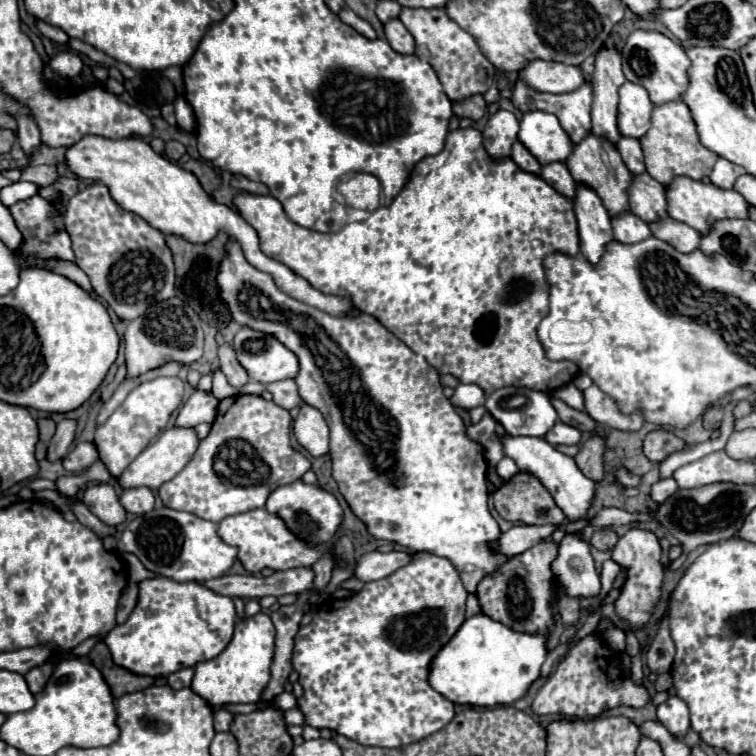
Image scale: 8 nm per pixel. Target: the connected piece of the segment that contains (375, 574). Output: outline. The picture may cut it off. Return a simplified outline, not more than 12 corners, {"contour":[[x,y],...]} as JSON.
{"contour":[[370,552],[356,562],[362,582],[380,580],[414,560],[414,552]]}

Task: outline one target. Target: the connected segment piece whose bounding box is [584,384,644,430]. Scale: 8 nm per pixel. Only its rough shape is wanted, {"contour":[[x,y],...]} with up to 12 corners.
{"contour":[[596,384],[584,390],[592,420],[616,430],[640,430],[640,412],[622,414]]}

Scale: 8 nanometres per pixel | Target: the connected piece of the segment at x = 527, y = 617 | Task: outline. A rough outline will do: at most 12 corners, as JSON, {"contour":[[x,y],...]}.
{"contour":[[542,540],[484,576],[482,612],[550,634],[556,542]]}

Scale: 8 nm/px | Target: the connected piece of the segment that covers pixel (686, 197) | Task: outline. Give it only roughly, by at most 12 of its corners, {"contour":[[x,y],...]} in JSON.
{"contour":[[680,176],[668,214],[702,236],[714,222],[750,218],[736,190]]}

